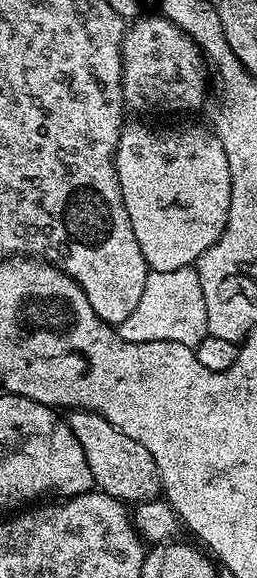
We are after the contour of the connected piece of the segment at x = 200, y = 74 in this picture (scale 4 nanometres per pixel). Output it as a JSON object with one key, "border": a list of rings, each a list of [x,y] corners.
{"border":[[[144,16],[129,25],[122,39],[122,93],[127,105],[138,112],[154,112],[157,108],[162,112],[186,112],[200,107],[206,88],[208,92],[208,65],[202,49],[165,16]]]}

